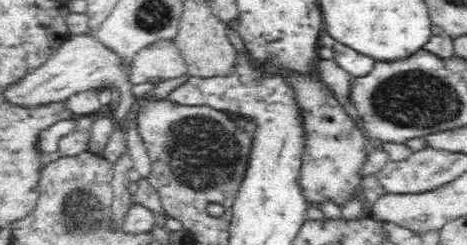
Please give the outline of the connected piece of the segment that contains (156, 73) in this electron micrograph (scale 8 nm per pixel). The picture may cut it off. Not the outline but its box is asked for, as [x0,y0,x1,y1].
[128,39,188,85]

